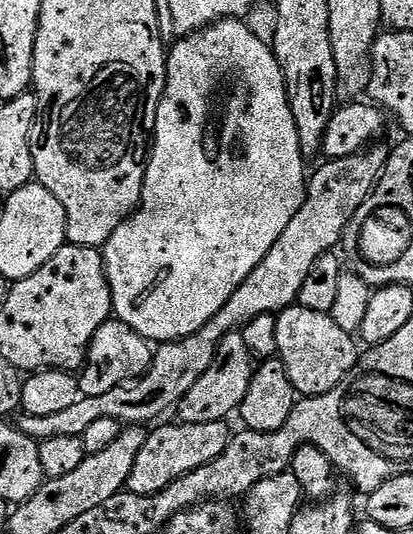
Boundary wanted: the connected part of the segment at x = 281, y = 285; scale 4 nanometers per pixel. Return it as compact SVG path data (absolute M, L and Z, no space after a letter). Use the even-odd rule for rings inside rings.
M375 142L364 148L358 156L323 162L316 172L310 173L307 197L303 199L301 210L293 214L293 219L289 226L285 226L281 238L273 242L273 250L269 250L269 254L261 258L249 278L245 278L245 282L241 282L241 286L233 290L233 298L229 298L229 302L225 302L225 306L217 310L217 314L205 327L191 336L171 338L160 343L163 345L154 349L151 365L139 379L109 390L109 394L82 397L58 414L20 415L17 427L29 438L41 441L49 438L82 437L83 432L89 430L90 424L97 422L97 418L113 418L123 426L147 426L158 421L158 416L166 408L174 409L179 400L185 398L185 394L196 385L198 378L213 362L219 344L228 334L246 328L250 320L278 314L298 301L301 286L313 262L317 262L321 254L340 247L345 226L382 178L383 168L391 154L390 147L386 148L383 142Z

